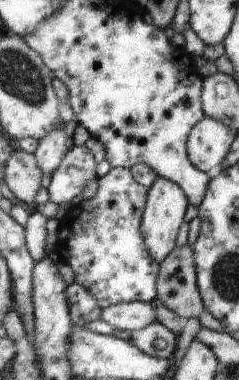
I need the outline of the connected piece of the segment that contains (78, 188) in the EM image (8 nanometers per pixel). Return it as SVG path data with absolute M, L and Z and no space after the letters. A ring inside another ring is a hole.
M74 145L52 173L50 185L47 187L50 202L58 205L72 203L94 178L96 179L96 162L90 150L86 145Z

